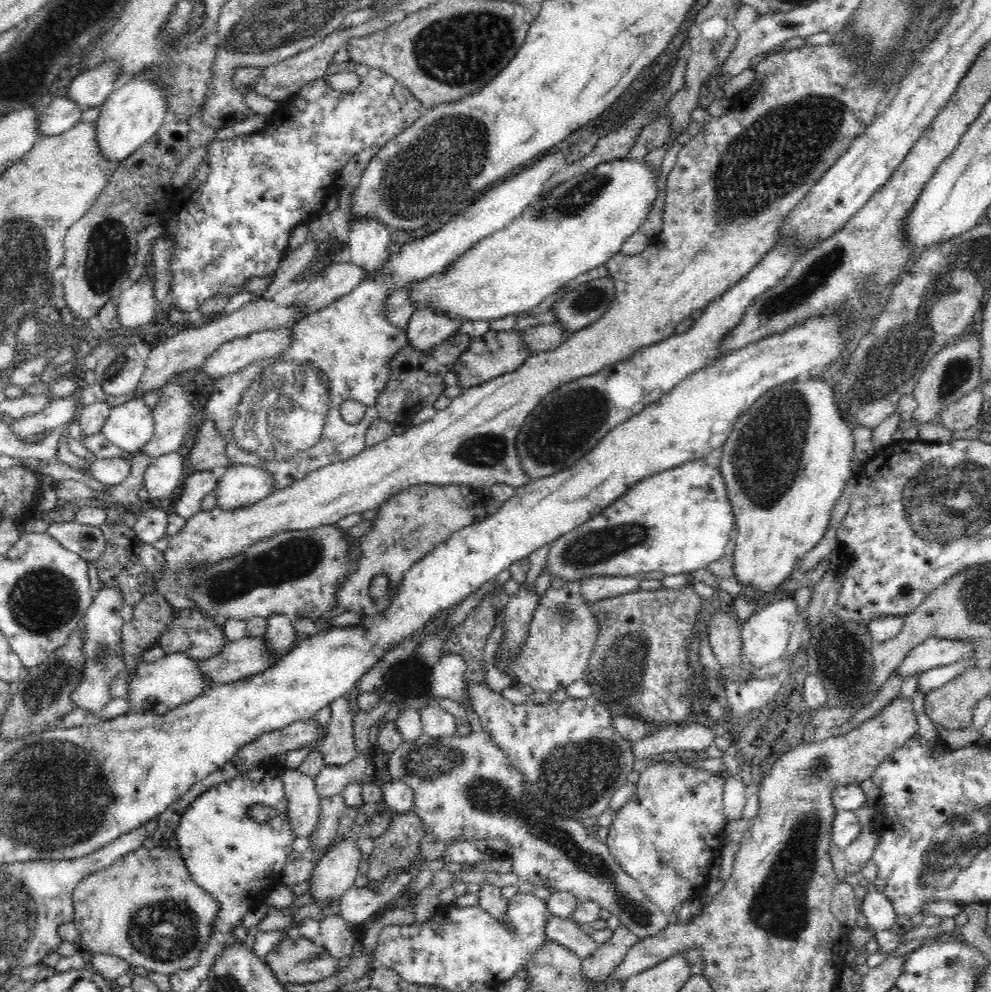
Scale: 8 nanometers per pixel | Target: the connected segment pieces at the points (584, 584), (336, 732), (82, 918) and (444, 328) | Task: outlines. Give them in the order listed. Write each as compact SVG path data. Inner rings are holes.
M635 576L591 577L581 582L581 595L592 607L598 600L638 590L640 581Z
M344 694L331 703L332 716L326 728L326 736L318 746L327 766L344 766L354 760L357 746L354 738L353 718L349 697Z
M153 846L152 848L143 847L142 850L130 852L127 856L122 856L114 864L108 868L99 870L97 873L91 874L83 878L76 886L73 892L74 900L74 920L73 924L78 928L80 939L80 947L84 950L95 954L110 954L118 956L135 968L144 967L151 972L158 972L166 976L172 976L174 972L178 972L183 968L196 967L199 964L200 956L204 952L204 948L208 946L209 938L211 937L211 929L218 912L220 912L220 905L214 897L191 877L184 859L181 857L179 849L168 847L167 849Z
M420 306L412 313L404 331L414 350L430 352L432 348L448 340L463 322L461 318L450 318L436 312L431 306Z

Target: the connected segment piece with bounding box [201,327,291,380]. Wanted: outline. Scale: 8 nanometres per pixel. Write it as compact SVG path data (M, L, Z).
M291 329L263 330L233 338L221 344L212 356L201 366L202 372L212 379L238 372L241 368L260 359L278 357L288 348L291 341Z

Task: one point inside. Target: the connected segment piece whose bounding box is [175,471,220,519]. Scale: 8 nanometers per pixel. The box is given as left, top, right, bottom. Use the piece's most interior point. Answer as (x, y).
(200, 484)

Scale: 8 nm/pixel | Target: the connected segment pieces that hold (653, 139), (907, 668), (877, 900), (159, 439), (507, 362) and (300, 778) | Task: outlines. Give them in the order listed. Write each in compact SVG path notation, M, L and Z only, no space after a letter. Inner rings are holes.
M661 116L646 124L642 128L632 150L627 154L630 160L642 161L644 156L655 148L658 149L667 140L669 135L670 119L668 116Z
M930 637L915 646L895 670L902 680L908 680L918 672L948 666L970 657L973 653L973 640L950 640Z
M870 886L869 889L866 896L860 899L861 912L864 913L864 917L872 929L878 931L891 929L898 918L893 903L886 898L884 893L872 890Z
M166 382L159 391L160 397L151 410L154 418L154 436L142 446L140 452L150 459L182 449L187 429L192 425L192 412L196 401L187 400L181 385Z
M510 329L508 331L488 330L482 337L474 338L470 342L470 348L460 355L455 362L453 372L457 374L459 388L466 390L495 379L497 376L514 372L532 354L527 352L523 345L523 334L525 331Z
M298 768L283 769L282 775L285 796L288 799L287 819L295 832L296 838L310 836L317 827L320 814L321 796L316 792L315 779L302 774Z

